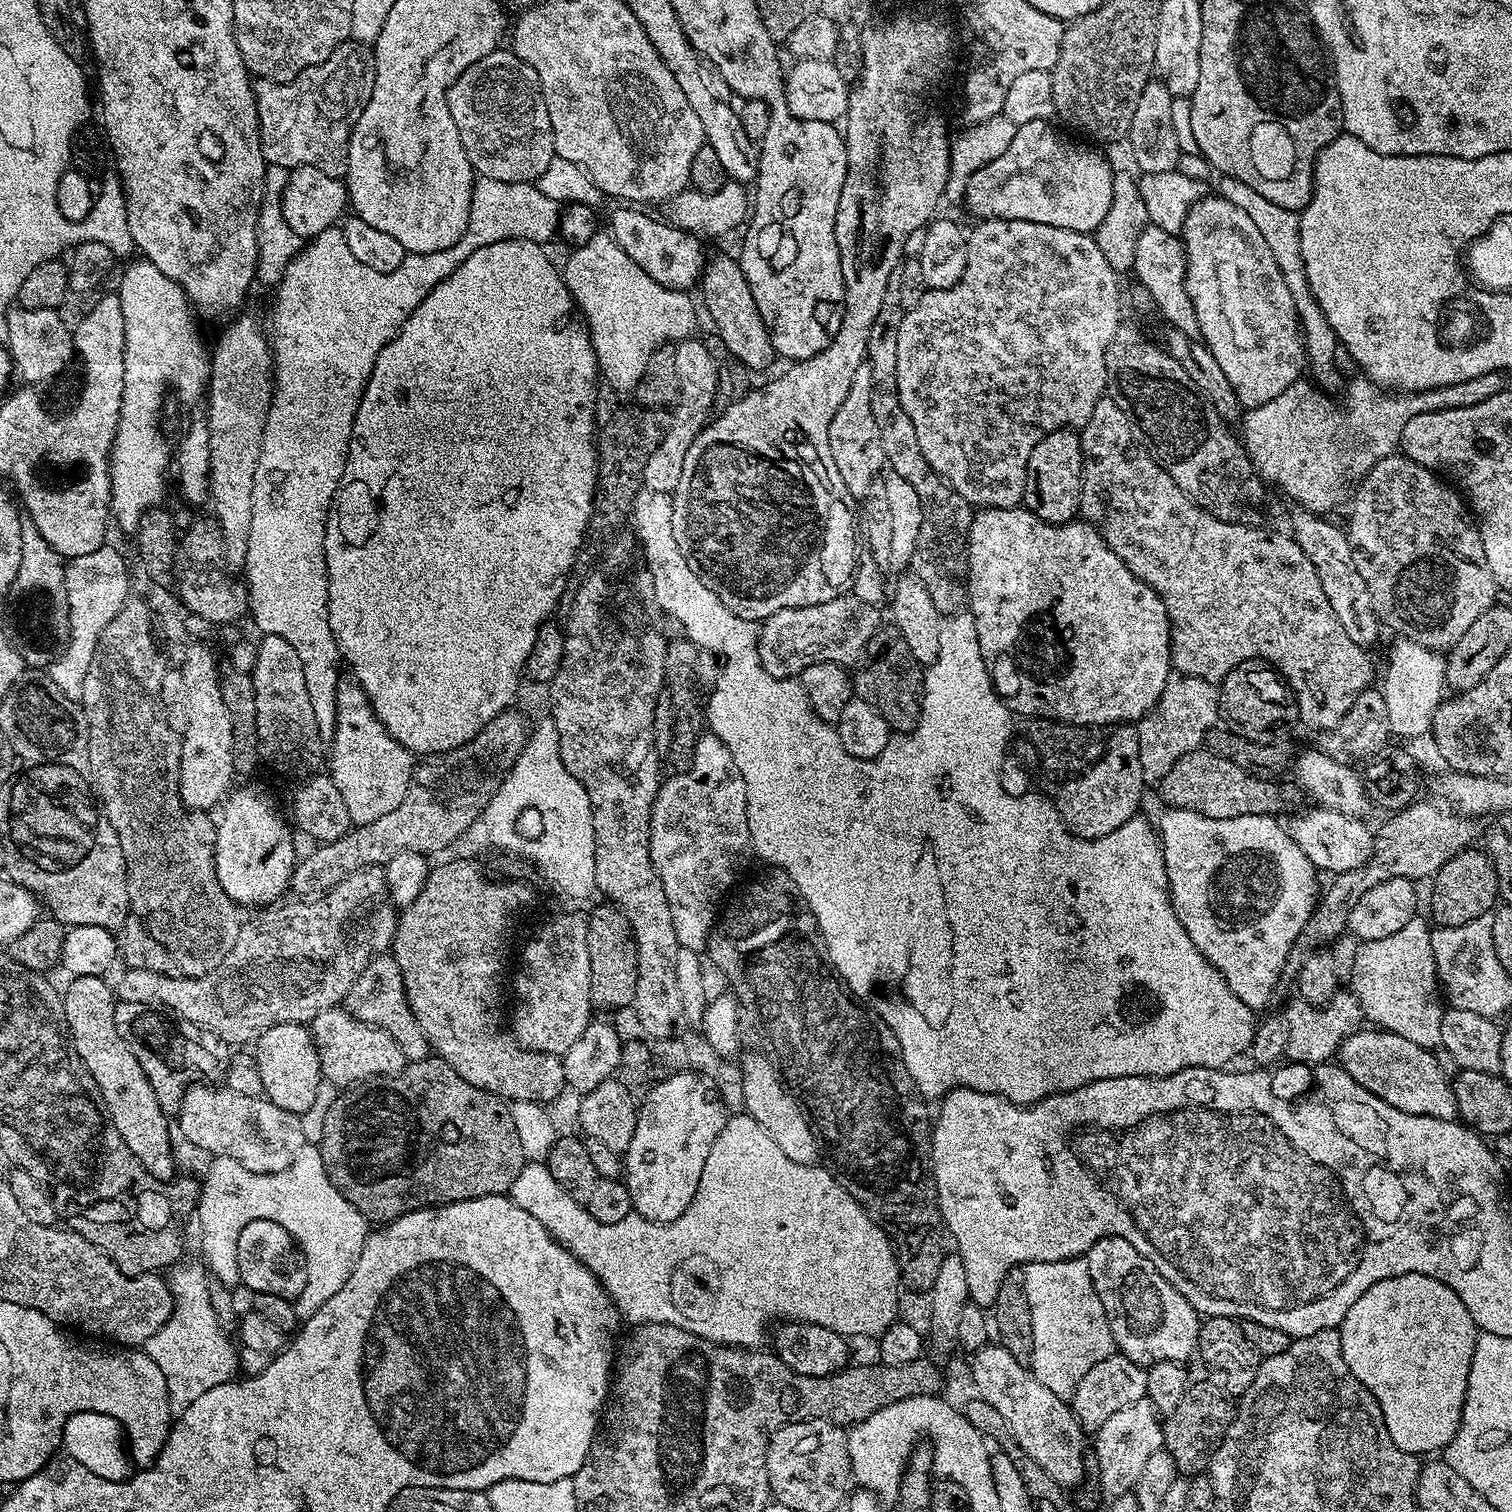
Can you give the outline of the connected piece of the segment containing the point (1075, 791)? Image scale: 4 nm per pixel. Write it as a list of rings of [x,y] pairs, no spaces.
[[[1131,723],[1121,724],[1111,729],[1110,735],[1107,737],[1106,743],[1101,751],[1100,759],[1095,760],[1090,768],[1085,768],[1083,772],[1073,775],[1071,778],[1065,779],[1064,784],[1060,788],[1060,793],[1054,796],[1054,803],[1058,811],[1060,811],[1060,817],[1064,819],[1064,825],[1068,828],[1069,832],[1072,832],[1078,838],[1083,840],[1097,840],[1102,838],[1106,834],[1110,834],[1114,830],[1118,830],[1118,826],[1122,826],[1122,822],[1126,822],[1131,816],[1137,815],[1141,811],[1140,799],[1144,796],[1146,791],[1146,785],[1144,782],[1144,775],[1142,774],[1142,758],[1138,758],[1138,734],[1135,727]]]

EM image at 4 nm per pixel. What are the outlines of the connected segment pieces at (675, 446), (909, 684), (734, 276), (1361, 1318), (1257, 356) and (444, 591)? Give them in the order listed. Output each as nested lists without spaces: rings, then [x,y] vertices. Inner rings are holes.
[[[684,338],[675,345],[675,369],[679,384],[678,403],[675,405],[671,432],[668,432],[664,445],[652,456],[648,464],[647,477],[653,488],[668,488],[672,493],[678,486],[678,478],[682,478],[682,462],[686,462],[686,454],[690,454],[690,446],[694,438],[709,423],[707,408],[717,403],[716,398],[716,367],[714,358],[706,351],[703,339]]]
[[[882,626],[864,647],[864,654],[852,676],[855,699],[870,702],[882,718],[886,718],[889,729],[896,734],[907,734],[916,729],[920,717],[920,697],[924,691],[922,665],[910,654],[906,638],[895,626]]]
[[[716,256],[707,261],[698,281],[698,289],[704,295],[704,308],[712,319],[715,335],[726,342],[726,350],[742,362],[749,373],[756,374],[774,360],[772,339],[767,326],[758,314],[758,306],[754,302],[754,294],[750,294],[750,286],[746,282],[746,274],[742,274],[739,259],[732,256]]]
[[[1426,1274],[1386,1278],[1370,1286],[1370,1290],[1350,1306],[1338,1331],[1342,1358],[1346,1358],[1346,1366],[1350,1366],[1354,1378],[1374,1394],[1394,1446],[1415,1457],[1419,1457],[1420,1452],[1436,1454],[1447,1448],[1464,1417],[1464,1399],[1478,1335],[1474,1318],[1470,1318],[1470,1310],[1466,1310],[1462,1298],[1458,1298],[1450,1286]]]
[[[1206,194],[1186,214],[1182,243],[1186,258],[1184,296],[1192,303],[1192,312],[1200,327],[1198,334],[1205,347],[1222,366],[1245,409],[1257,408],[1270,402],[1270,398],[1278,398],[1286,386],[1301,379],[1306,368],[1305,348],[1294,301],[1261,231],[1254,226],[1250,215],[1234,202],[1221,194]]]
[[[503,240],[494,242],[490,246],[482,246],[450,274],[406,318],[404,325],[400,327],[400,332],[393,338],[385,348],[378,354],[374,362],[374,370],[368,379],[368,388],[362,394],[358,414],[354,418],[354,426],[350,434],[348,443],[348,461],[344,467],[344,473],[340,479],[340,488],[332,496],[332,505],[328,508],[328,520],[326,534],[324,535],[324,557],[326,558],[326,570],[328,571],[328,617],[330,618],[330,630],[334,634],[336,644],[340,648],[340,655],[343,663],[350,667],[351,675],[356,677],[356,681],[362,686],[362,690],[368,696],[368,702],[377,720],[380,720],[386,729],[398,743],[404,748],[410,749],[417,757],[433,756],[439,752],[450,750],[454,746],[470,742],[474,734],[478,734],[490,722],[493,714],[498,714],[506,706],[506,697],[512,696],[511,689],[514,687],[514,673],[519,671],[522,654],[527,650],[532,641],[533,631],[536,629],[537,620],[548,612],[553,603],[556,587],[561,585],[561,577],[565,569],[568,568],[570,553],[576,548],[576,528],[584,528],[582,520],[576,520],[574,512],[568,512],[568,494],[576,490],[572,484],[576,476],[576,458],[572,454],[572,446],[576,444],[576,430],[588,428],[592,422],[592,384],[584,384],[584,376],[592,374],[592,352],[587,352],[592,347],[592,336],[588,333],[588,326],[584,323],[576,304],[572,300],[572,295],[564,284],[564,278],[559,267],[552,265],[550,257],[544,253],[545,249],[534,243],[532,240]]]

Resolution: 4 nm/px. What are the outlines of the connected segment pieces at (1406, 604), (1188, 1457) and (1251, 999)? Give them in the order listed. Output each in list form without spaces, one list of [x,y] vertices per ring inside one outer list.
[[[1403,454],[1379,457],[1372,467],[1359,477],[1359,480],[1360,485],[1357,486],[1356,493],[1352,496],[1352,513],[1348,516],[1346,533],[1350,550],[1353,551],[1354,563],[1359,574],[1362,574],[1362,579],[1366,582],[1367,589],[1370,590],[1373,608],[1380,624],[1385,629],[1393,628],[1397,637],[1410,642],[1418,642],[1418,646],[1426,646],[1431,652],[1447,653],[1449,648],[1453,648],[1456,645],[1458,638],[1462,638],[1462,634],[1466,634],[1466,629],[1481,614],[1486,614],[1486,610],[1490,610],[1498,600],[1498,596],[1496,596],[1498,595],[1498,589],[1494,582],[1494,574],[1490,574],[1490,566],[1486,562],[1486,550],[1482,550],[1480,529],[1473,513],[1470,511],[1469,505],[1462,499],[1461,493],[1455,487],[1445,483],[1433,469],[1423,468],[1418,462],[1414,462],[1410,457]]]
[[[1208,1378],[1201,1384],[1189,1383],[1186,1394],[1182,1394],[1182,1402],[1178,1402],[1177,1408],[1163,1421],[1163,1451],[1174,1458],[1177,1473],[1188,1478],[1207,1473],[1212,1456],[1224,1441],[1226,1430],[1232,1425],[1233,1415],[1233,1401],[1219,1384]]]
[[[1168,808],[1165,813],[1160,824],[1158,820],[1158,831],[1164,846],[1168,894],[1178,922],[1182,922],[1190,942],[1220,971],[1239,1000],[1253,1010],[1266,1007],[1276,992],[1280,971],[1285,971],[1288,957],[1318,903],[1318,869],[1302,854],[1277,817],[1246,814],[1238,818],[1206,818],[1181,808]]]

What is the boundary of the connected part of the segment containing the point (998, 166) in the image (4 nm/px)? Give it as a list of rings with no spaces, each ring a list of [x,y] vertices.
[[[1035,120],[1034,122],[1026,122],[1017,127],[1014,139],[1010,141],[1010,146],[1006,150],[1006,154],[998,154],[998,158],[994,158],[994,162],[990,162],[986,166],[982,166],[968,180],[968,189],[964,192],[966,205],[970,211],[980,220],[1021,220],[1022,222],[1042,222],[1046,226],[1058,226],[1066,230],[1074,230],[1075,232],[1083,232],[1085,234],[1095,233],[1096,227],[1102,222],[1102,218],[1106,218],[1106,210],[1110,210],[1112,205],[1112,195],[1114,194],[1114,168],[1108,165],[1108,160],[1100,152],[1091,152],[1084,144],[1075,144],[1072,140],[1067,140],[1062,133],[1046,120]]]

